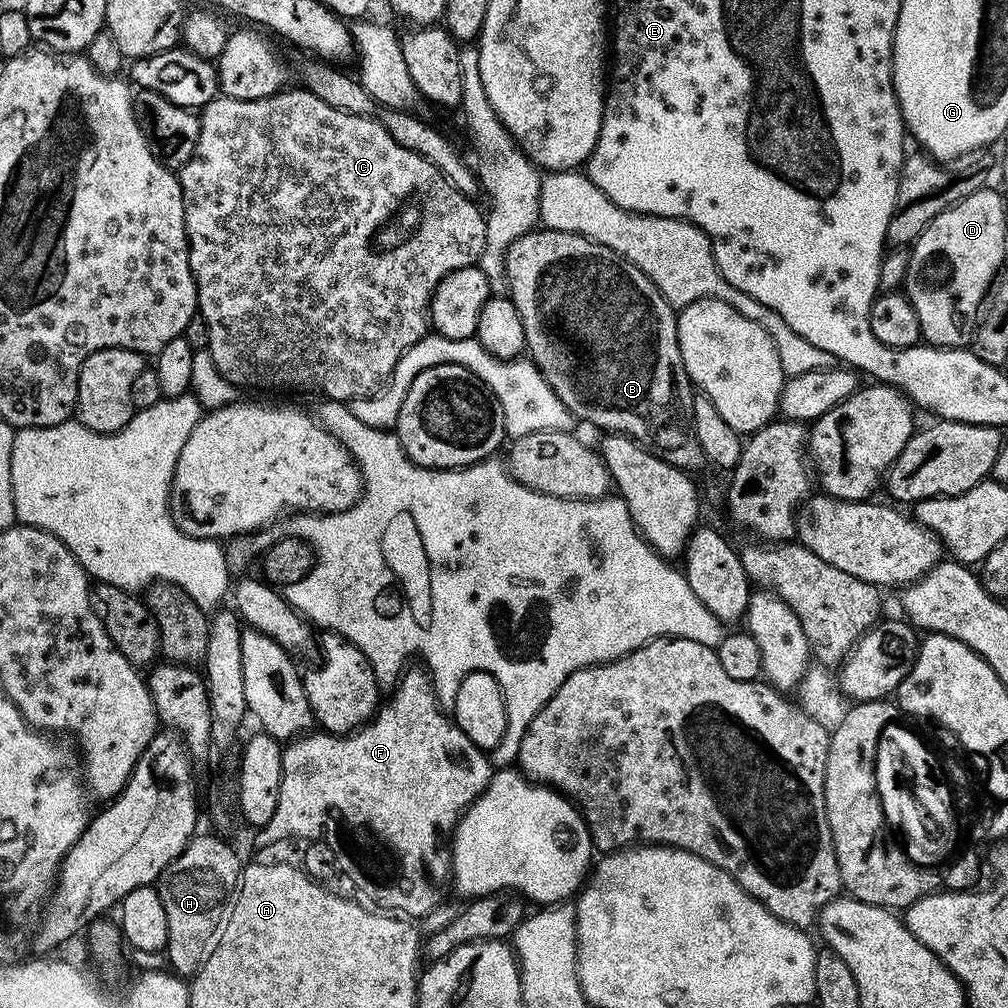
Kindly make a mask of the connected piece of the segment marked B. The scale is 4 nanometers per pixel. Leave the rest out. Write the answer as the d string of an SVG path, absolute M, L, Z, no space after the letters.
M553 228L533 230L524 236L519 236L508 248L506 254L506 270L510 285L510 297L520 311L521 321L524 323L525 345L527 355L532 355L531 363L539 369L544 380L550 385L556 396L569 408L575 419L586 420L612 434L625 434L653 449L667 452L678 450L690 440L690 417L692 401L694 399L694 385L688 379L688 371L682 362L682 350L678 346L677 309L654 286L654 282L634 262L625 256L620 256L610 246L599 244L588 236L578 232L559 232Z

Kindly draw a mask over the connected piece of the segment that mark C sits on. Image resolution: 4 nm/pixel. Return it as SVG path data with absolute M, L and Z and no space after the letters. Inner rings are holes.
M292 87L257 100L217 95L199 113L200 137L195 154L178 169L178 179L184 190L190 268L196 279L196 303L208 327L206 348L212 354L214 366L218 366L220 375L226 377L229 384L253 384L256 388L263 384L272 388L316 388L320 394L328 388L345 388L349 394L372 394L385 387L396 363L430 332L432 291L442 278L458 268L471 268L479 261L486 246L486 216L476 209L477 201L473 197L464 196L425 156L396 142L391 130L378 119L328 105L307 87ZM413 189L422 191L427 197L418 206L415 240L400 251L391 251L391 255L378 254L372 244L374 230L399 201L406 195L411 196Z

